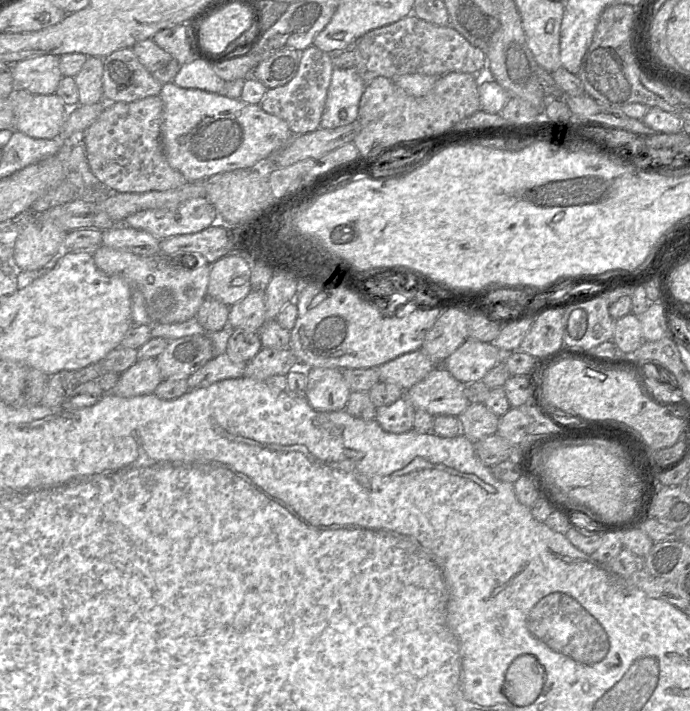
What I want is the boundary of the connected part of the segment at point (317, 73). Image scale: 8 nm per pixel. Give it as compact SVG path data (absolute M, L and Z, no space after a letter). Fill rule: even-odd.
M311 45L302 52L295 77L283 86L268 89L259 105L265 112L283 119L293 136L315 131L320 127L333 70L331 55Z

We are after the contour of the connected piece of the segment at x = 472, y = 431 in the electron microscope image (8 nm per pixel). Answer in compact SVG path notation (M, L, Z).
M484 403L470 404L457 417L462 426L462 433L473 441L497 433L499 417Z

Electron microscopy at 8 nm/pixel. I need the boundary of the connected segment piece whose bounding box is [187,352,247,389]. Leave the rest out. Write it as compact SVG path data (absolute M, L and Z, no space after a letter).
M224 352L213 357L203 367L192 373L187 378L187 383L190 389L197 389L225 379L240 378L244 375L246 364L233 361Z

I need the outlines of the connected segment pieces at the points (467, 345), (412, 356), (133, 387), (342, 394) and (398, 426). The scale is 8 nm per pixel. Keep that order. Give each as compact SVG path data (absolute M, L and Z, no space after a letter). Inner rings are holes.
M468 338L442 363L442 365L437 366L445 367L457 380L463 383L476 382L482 380L485 374L503 359L503 356L503 352L497 348L494 343L487 343L477 339Z
M422 351L405 353L377 367L380 381L391 382L407 390L423 380L436 364Z
M156 358L138 360L120 374L119 381L110 393L125 398L152 394L162 381Z
M305 368L307 374L306 399L319 411L345 410L351 389L345 381L342 369Z
M404 396L390 405L376 408L376 421L387 432L404 433L414 429L415 407Z

